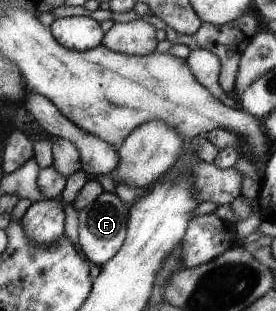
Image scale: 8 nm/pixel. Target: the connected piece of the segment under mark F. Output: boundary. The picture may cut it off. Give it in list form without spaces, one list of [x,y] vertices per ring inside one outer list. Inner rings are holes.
[[[101,193],[98,199],[79,210],[78,243],[81,251],[94,265],[104,265],[122,249],[127,237],[127,223],[128,203],[112,193]]]

